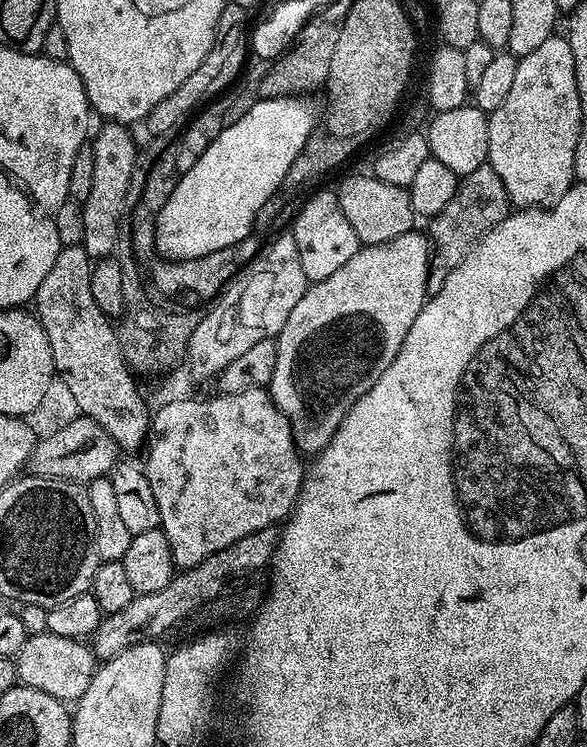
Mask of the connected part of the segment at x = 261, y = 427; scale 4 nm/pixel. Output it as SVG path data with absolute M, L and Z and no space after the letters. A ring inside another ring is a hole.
M251 388L233 396L212 394L207 399L195 398L186 401L172 401L161 408L157 408L151 413L150 435L146 441L147 450L148 457L142 460L142 467L150 482L150 490L154 490L154 502L158 502L159 528L166 534L166 542L170 542L173 565L180 570L197 568L206 558L210 558L216 552L226 550L231 544L242 538L246 538L246 534L254 534L263 528L279 525L295 508L306 475L305 465L300 465L302 456L296 451L296 443L292 437L287 418L277 410L276 403L272 401L271 395L262 388Z

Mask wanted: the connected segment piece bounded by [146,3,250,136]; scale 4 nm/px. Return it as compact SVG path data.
M231 3L226 5L218 18L214 46L210 46L210 54L206 54L206 58L202 58L202 66L198 66L198 70L194 70L194 74L190 74L190 78L186 78L186 82L182 82L182 86L178 86L178 90L174 90L174 94L170 94L170 98L162 98L162 102L158 102L158 106L154 106L154 110L150 110L146 127L149 128L147 131L151 135L157 136L163 132L173 133L197 109L208 104L213 98L219 97L223 88L231 89L237 83L250 52L250 44L246 39L246 33L250 28L248 16L249 13L242 6L234 6Z

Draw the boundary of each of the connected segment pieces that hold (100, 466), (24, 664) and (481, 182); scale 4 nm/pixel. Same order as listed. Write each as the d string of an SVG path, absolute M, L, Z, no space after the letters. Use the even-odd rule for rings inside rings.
M79 415L68 426L63 426L49 437L37 439L26 468L31 475L55 480L87 482L99 476L108 476L118 463L118 447L114 438L89 417Z
M49 631L29 636L14 659L19 683L65 702L78 701L86 694L86 686L90 686L98 667L97 658L85 641L62 638Z
M483 164L474 174L459 177L454 198L431 221L430 231L430 267L428 270L429 293L442 290L450 270L466 258L466 254L483 238L495 224L500 224L510 215L510 201L506 186L489 164Z

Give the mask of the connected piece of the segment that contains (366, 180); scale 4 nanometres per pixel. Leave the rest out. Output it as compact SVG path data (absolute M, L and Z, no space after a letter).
M348 176L338 187L342 214L350 226L354 226L354 234L360 239L361 245L381 244L390 242L402 234L413 231L414 222L418 217L412 210L410 194L407 188L390 186L390 182L382 182L376 176Z

